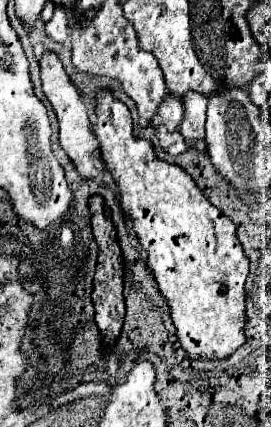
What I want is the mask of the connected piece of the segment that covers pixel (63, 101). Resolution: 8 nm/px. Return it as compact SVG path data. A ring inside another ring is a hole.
M44 52L40 56L40 72L42 72L42 86L44 86L44 94L48 96L50 104L54 106L54 112L58 116L58 124L60 124L60 146L66 150L66 154L70 156L70 160L76 164L76 170L84 176L84 178L96 178L102 184L110 184L110 188L114 188L112 184L112 176L110 172L102 166L100 160L100 150L98 150L98 140L92 134L90 128L90 114L88 108L82 102L82 96L78 94L76 86L70 82L70 76L66 74L60 58L54 52Z

